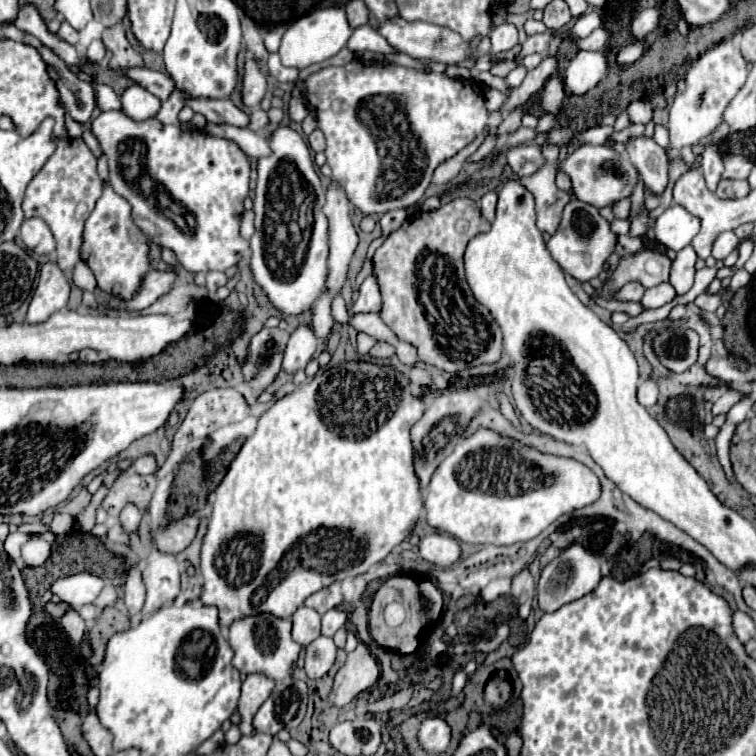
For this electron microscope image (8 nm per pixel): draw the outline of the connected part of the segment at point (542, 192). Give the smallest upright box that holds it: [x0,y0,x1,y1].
[521,144,571,234]

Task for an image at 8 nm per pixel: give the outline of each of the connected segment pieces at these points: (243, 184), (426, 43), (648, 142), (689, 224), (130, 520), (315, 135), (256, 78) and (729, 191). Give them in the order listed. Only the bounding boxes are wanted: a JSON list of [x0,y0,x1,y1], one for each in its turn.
[[89,112,251,272],[379,16,471,64],[627,136,669,196],[655,206,699,250],[119,502,143,532],[309,128,325,152],[241,56,267,108],[715,180,749,198]]

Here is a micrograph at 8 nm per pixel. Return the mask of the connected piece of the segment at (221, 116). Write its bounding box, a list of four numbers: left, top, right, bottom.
[185,98,249,128]

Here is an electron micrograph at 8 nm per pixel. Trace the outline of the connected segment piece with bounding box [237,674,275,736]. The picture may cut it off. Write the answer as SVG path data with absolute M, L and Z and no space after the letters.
M249 674L243 682L241 688L241 698L239 698L239 714L241 714L241 734L253 734L253 716L259 710L259 706L269 698L275 682L263 674Z

